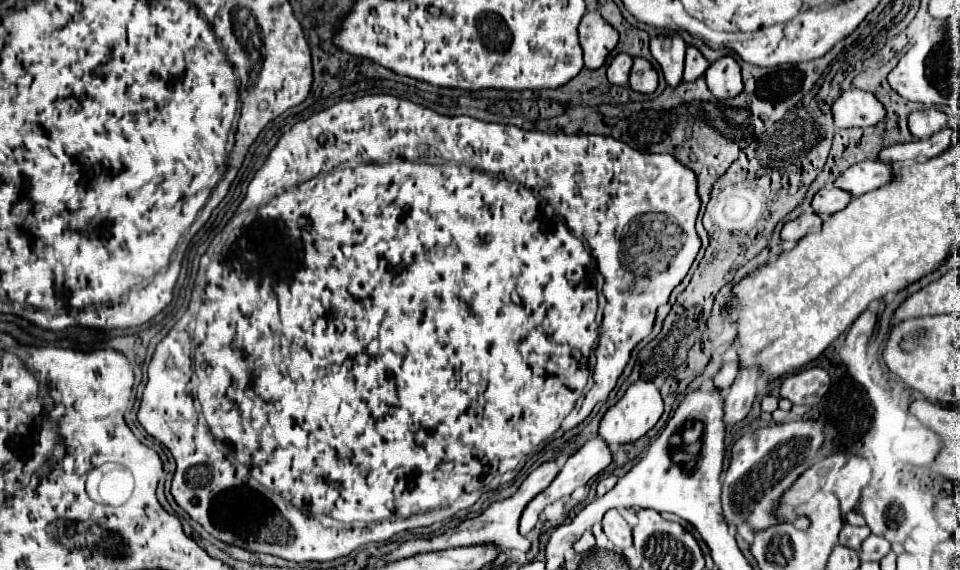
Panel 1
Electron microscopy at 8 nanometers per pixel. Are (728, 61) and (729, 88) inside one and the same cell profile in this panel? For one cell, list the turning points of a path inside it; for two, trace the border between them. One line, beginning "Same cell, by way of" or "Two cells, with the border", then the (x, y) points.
Same cell, by way of (732, 67)

